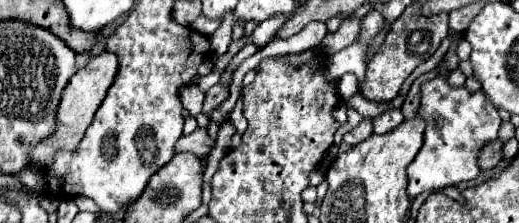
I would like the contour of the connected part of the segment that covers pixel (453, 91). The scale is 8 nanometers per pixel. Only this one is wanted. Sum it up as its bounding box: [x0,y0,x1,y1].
[407,76,501,198]

